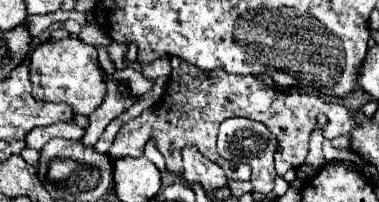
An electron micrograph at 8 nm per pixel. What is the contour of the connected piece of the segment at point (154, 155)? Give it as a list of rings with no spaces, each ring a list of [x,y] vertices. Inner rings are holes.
[[[150,139],[144,149],[144,156],[156,165],[161,174],[168,172],[165,164],[165,159],[162,157],[158,149],[156,148],[156,142],[154,139]]]

